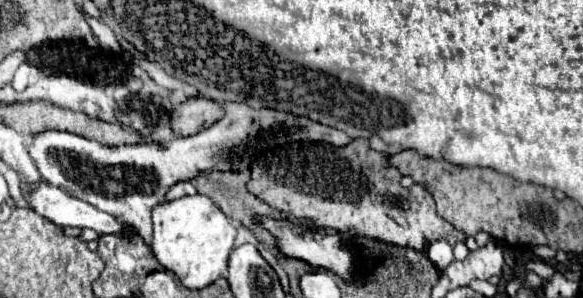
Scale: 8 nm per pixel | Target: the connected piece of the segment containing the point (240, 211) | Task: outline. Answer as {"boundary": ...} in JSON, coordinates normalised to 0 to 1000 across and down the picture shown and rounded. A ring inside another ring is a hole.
{"boundary":[[[348,574],[348,581],[341,581],[338,594],[328,601],[328,621],[338,634],[341,654],[355,654],[393,735],[413,742],[417,755],[431,762],[434,775],[441,775],[441,789],[444,789],[451,809],[458,809],[465,829],[472,829],[472,802],[468,802],[458,775],[451,775],[451,762],[444,755],[444,742],[441,742],[437,728],[441,728],[441,721],[465,721],[465,728],[472,728],[472,735],[482,735],[485,721],[482,721],[479,708],[472,708],[468,695],[461,695],[458,681],[451,681],[448,668],[437,668],[437,661],[420,634],[424,601],[427,601],[427,581],[410,581],[410,574],[358,574],[358,581]]]}

